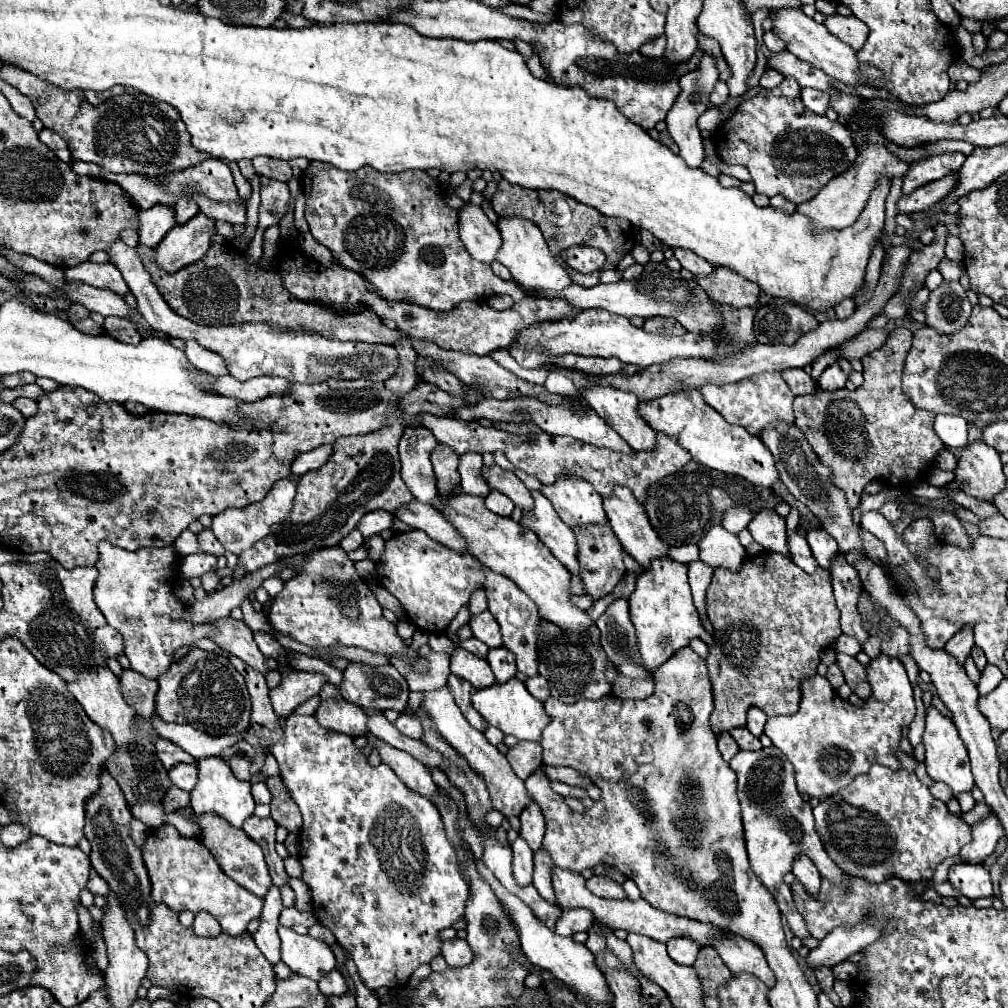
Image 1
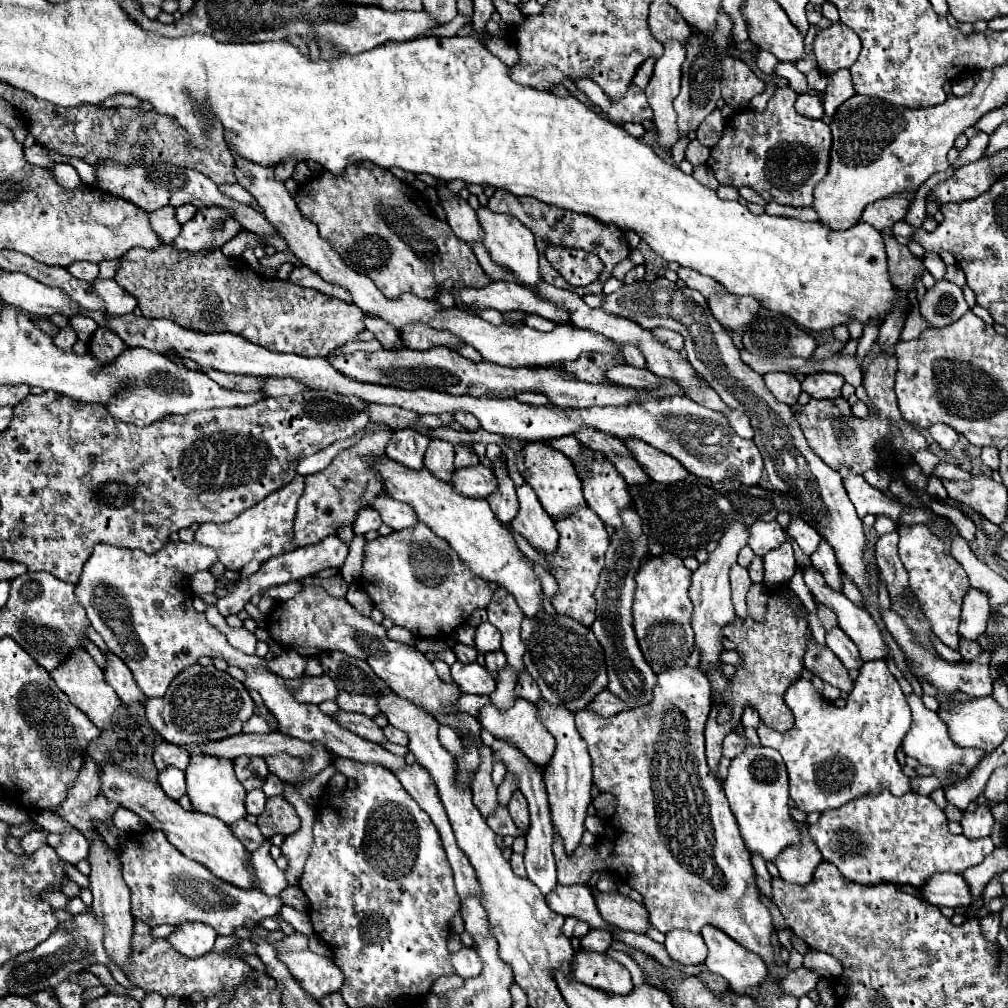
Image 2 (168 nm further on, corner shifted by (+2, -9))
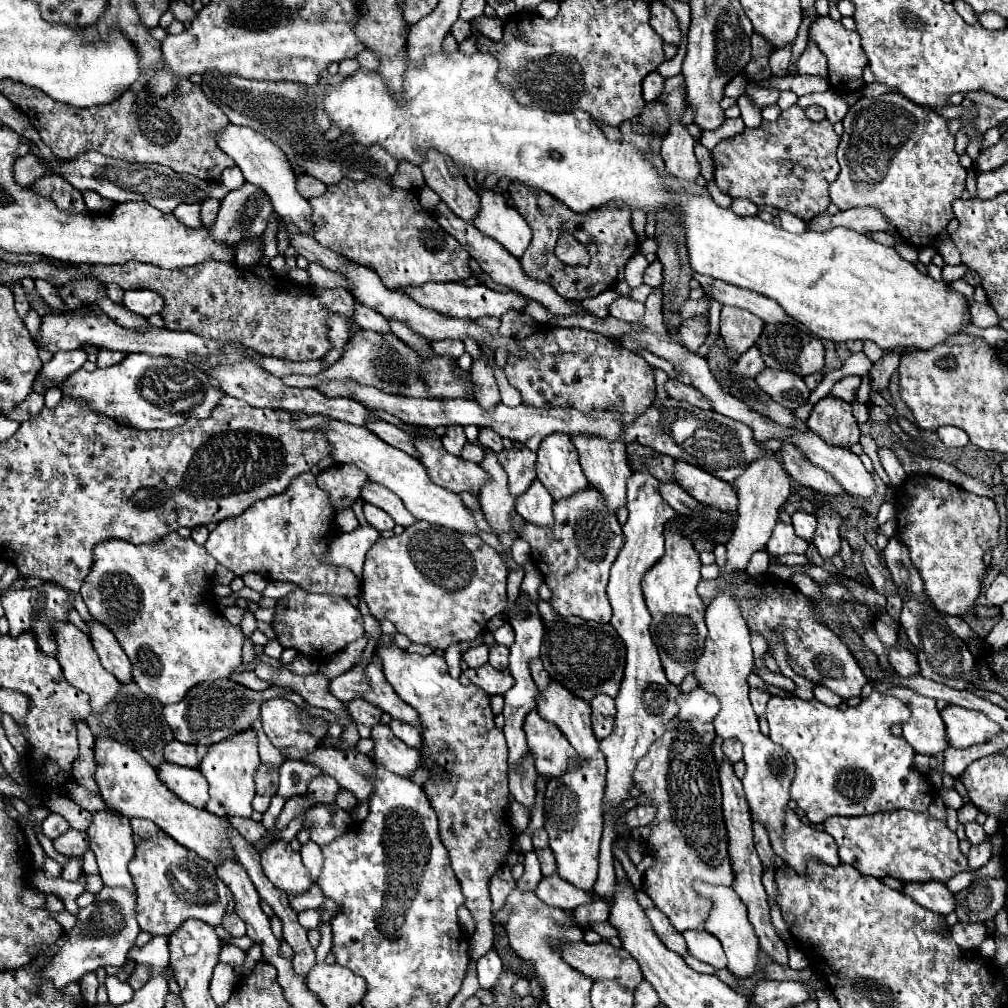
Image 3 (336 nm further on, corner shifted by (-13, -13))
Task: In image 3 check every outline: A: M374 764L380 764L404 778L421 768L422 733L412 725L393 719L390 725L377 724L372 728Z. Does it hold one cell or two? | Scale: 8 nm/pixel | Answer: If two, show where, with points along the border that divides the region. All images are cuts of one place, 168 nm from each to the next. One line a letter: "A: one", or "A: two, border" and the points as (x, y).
A: two, border (388, 725), (398, 738), (419, 750)

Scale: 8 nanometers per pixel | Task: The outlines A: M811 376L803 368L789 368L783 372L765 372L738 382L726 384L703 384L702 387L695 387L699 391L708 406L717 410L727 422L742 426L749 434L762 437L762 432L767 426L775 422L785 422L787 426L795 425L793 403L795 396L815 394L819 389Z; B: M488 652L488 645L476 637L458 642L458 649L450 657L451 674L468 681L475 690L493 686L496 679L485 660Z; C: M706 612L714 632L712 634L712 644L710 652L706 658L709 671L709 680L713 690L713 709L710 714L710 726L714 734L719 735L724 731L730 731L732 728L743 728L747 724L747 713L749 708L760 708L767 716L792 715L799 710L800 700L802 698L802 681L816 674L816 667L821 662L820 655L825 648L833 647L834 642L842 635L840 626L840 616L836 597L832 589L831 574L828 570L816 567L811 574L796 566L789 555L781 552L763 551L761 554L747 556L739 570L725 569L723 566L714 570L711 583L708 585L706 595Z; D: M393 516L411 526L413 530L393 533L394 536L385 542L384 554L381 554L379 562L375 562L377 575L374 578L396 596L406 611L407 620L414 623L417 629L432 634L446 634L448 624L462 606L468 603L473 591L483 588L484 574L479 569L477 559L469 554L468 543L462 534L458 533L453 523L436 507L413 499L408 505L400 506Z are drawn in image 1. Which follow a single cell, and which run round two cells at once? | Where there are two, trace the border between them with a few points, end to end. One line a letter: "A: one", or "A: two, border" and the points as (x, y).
A: two, border (781, 373), (781, 378), (795, 395)
B: two, border (458, 647), (466, 649), (484, 659)
C: one
D: two, border (413, 529), (421, 529), (435, 541), (456, 551), (468, 553)

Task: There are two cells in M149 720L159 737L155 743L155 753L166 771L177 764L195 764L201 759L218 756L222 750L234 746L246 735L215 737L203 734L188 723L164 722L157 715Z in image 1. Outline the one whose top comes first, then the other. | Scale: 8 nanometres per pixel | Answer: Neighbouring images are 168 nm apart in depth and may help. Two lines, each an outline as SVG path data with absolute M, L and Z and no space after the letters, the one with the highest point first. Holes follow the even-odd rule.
M151 716L149 719L159 738L170 740L190 754L196 761L218 756L222 750L234 746L243 740L246 733L230 736L210 736L194 729L188 723L176 724L162 721L162 718Z
M163 738L156 740L155 753L158 755L158 759L160 759L164 768L166 768L166 771L170 770L170 768L173 768L177 764L197 763L197 761L190 756L190 754L187 754L185 750L182 750L180 746Z

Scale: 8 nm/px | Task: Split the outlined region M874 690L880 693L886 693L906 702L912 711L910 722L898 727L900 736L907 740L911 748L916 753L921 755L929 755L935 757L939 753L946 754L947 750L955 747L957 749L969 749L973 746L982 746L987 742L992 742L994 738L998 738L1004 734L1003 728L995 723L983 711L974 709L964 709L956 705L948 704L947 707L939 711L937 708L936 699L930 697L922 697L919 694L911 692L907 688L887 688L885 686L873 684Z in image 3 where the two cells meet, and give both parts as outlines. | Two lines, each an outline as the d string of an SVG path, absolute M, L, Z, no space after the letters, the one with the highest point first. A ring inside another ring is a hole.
M875 684L873 687L874 690L897 697L909 705L912 711L911 720L898 727L898 733L907 740L915 754L935 757L939 753L946 754L952 748L945 723L935 705L936 699L922 697L907 688L887 688Z
M948 704L940 714L950 745L957 749L982 746L1004 734L1003 728L983 711Z

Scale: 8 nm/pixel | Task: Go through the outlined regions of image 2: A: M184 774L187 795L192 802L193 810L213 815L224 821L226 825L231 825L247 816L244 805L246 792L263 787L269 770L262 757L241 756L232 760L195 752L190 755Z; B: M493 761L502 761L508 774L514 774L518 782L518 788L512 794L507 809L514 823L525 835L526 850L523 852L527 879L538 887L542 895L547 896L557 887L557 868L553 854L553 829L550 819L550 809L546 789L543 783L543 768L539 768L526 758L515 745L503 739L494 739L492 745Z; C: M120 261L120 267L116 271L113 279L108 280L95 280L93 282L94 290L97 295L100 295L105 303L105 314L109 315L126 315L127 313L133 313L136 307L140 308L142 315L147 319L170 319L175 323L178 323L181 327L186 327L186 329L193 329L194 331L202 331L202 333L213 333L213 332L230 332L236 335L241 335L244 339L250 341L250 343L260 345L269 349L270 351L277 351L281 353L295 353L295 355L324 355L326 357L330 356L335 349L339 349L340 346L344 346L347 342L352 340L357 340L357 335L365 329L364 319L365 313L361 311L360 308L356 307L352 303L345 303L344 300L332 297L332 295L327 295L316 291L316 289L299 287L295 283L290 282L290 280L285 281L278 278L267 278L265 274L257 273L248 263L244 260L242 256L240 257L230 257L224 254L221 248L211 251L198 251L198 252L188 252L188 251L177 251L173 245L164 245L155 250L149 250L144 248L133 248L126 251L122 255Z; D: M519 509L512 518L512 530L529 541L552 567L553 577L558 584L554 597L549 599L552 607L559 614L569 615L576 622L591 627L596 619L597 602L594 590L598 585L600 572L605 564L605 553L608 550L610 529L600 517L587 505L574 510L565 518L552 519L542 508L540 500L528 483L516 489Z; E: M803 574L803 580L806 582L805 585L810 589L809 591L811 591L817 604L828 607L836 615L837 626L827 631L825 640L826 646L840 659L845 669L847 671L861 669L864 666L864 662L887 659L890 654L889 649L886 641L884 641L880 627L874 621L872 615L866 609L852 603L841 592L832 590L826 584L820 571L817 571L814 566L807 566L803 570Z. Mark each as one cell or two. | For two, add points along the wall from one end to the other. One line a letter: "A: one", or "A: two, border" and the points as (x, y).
A: two, border (233, 760), (232, 766), (235, 777), (246, 791)
B: two, border (518, 788), (527, 804), (529, 816), (529, 825), (524, 833)
C: two, border (113, 280), (134, 297), (137, 306)
D: two, border (555, 520), (554, 526), (558, 534), (555, 549), (552, 553), (538, 550)
E: two, border (837, 626), (853, 642), (859, 656), (864, 661)

